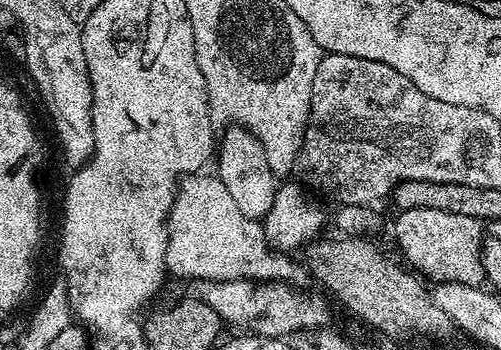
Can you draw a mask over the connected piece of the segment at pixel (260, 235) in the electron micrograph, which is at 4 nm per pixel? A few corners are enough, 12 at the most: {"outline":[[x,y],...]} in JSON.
{"outline":[[215,174],[189,175],[164,266],[195,281],[292,279]]}

